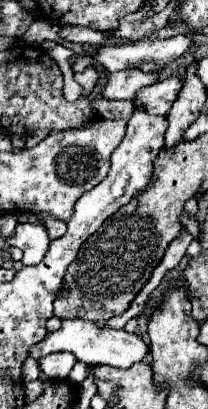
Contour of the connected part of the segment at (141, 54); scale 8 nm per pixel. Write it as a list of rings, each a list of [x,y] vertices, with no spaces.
[[[176,35],[166,41],[150,41],[144,39],[134,45],[122,45],[122,47],[106,47],[100,45],[100,51],[96,51],[94,59],[102,67],[106,67],[110,73],[126,69],[126,67],[140,67],[142,71],[152,71],[152,67],[164,67],[166,63],[180,57],[190,47],[190,37]]]

